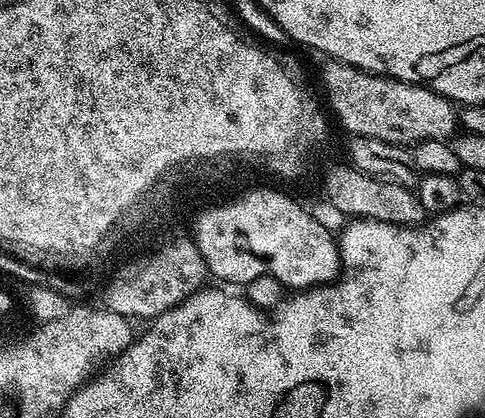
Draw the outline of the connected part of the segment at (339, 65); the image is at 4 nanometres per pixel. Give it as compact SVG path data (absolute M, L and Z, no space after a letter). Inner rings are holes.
M325 60L324 89L328 92L328 101L336 112L342 128L348 135L382 139L386 143L394 143L411 147L422 141L448 141L458 133L458 109L448 98L438 95L425 85L412 85L409 81L399 81L393 77L380 77L377 73L367 73L347 65L341 61Z

